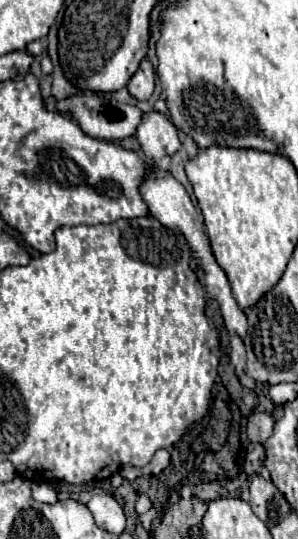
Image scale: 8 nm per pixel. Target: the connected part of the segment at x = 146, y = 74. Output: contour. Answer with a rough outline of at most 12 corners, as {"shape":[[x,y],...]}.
{"shape":[[144,58],[128,82],[136,100],[148,100],[156,82],[154,66]]}

